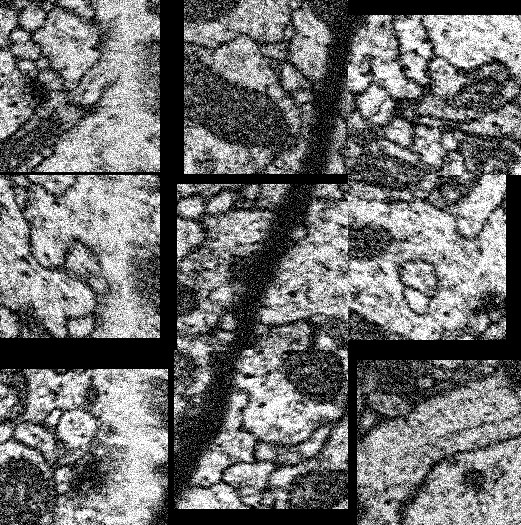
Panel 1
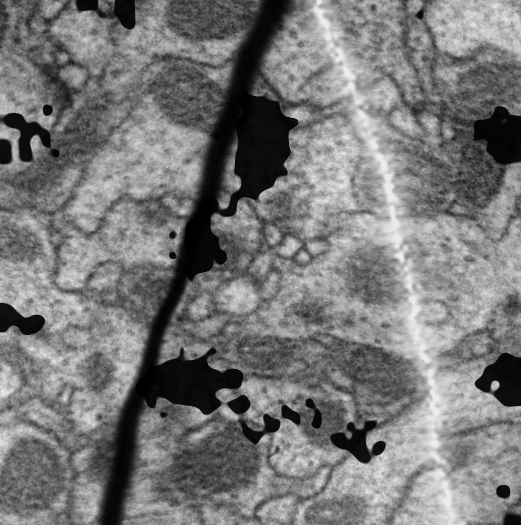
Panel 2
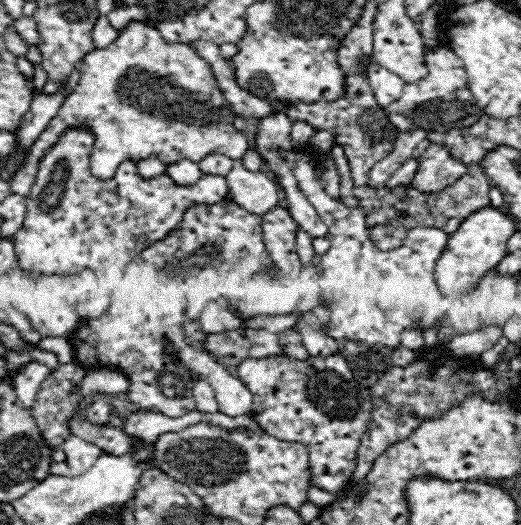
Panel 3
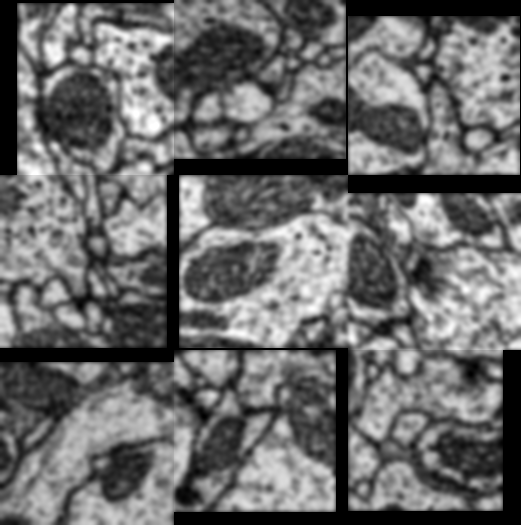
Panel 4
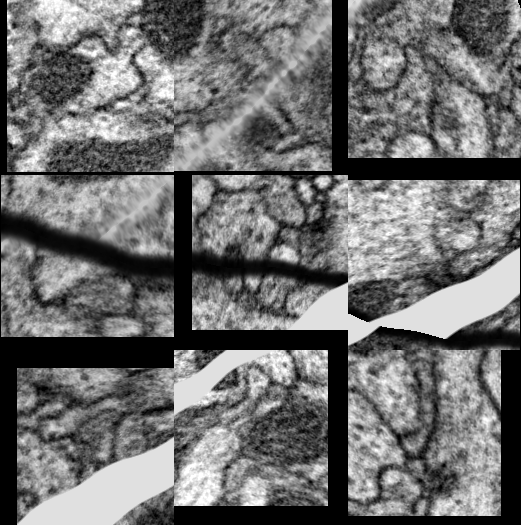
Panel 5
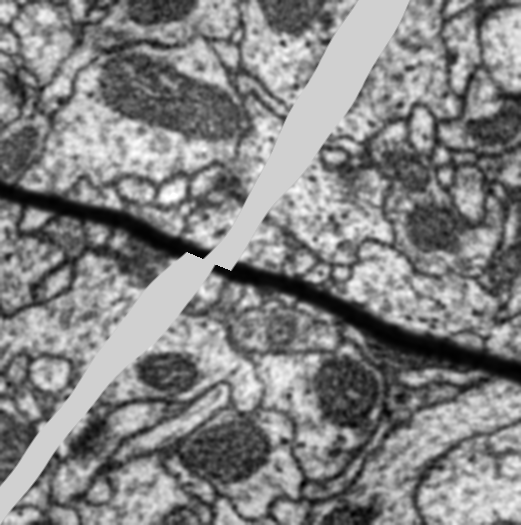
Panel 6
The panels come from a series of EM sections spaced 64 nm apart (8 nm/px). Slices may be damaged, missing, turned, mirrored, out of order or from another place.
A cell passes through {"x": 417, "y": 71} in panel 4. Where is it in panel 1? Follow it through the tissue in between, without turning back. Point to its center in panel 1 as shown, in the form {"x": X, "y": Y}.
{"x": 291, "y": 76}

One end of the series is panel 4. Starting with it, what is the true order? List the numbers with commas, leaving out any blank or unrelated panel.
4, 2, 1, 6, 5, 3

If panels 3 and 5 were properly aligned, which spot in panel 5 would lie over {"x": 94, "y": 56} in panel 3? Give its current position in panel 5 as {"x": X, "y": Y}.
{"x": 20, "y": 159}

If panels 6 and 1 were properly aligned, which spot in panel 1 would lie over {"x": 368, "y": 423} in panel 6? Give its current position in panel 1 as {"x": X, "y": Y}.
{"x": 337, "y": 394}

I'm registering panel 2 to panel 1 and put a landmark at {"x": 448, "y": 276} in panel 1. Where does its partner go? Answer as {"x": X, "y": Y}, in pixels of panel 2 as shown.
{"x": 472, "y": 284}

